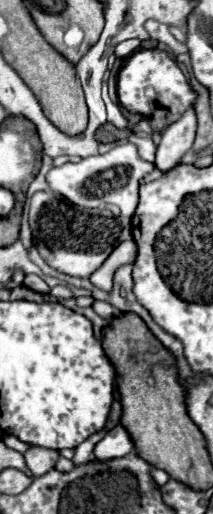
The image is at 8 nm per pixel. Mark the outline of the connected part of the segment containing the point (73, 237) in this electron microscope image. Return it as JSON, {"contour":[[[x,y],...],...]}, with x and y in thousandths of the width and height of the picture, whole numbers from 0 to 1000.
{"contour":[[[244,370],[169,374],[150,381],[131,432],[150,447],[150,471],[188,498],[216,506],[216,514],[291,533],[366,541],[413,541],[488,514],[488,506],[563,471],[620,467],[620,440],[601,424],[498,420],[460,409],[376,405]]]}

